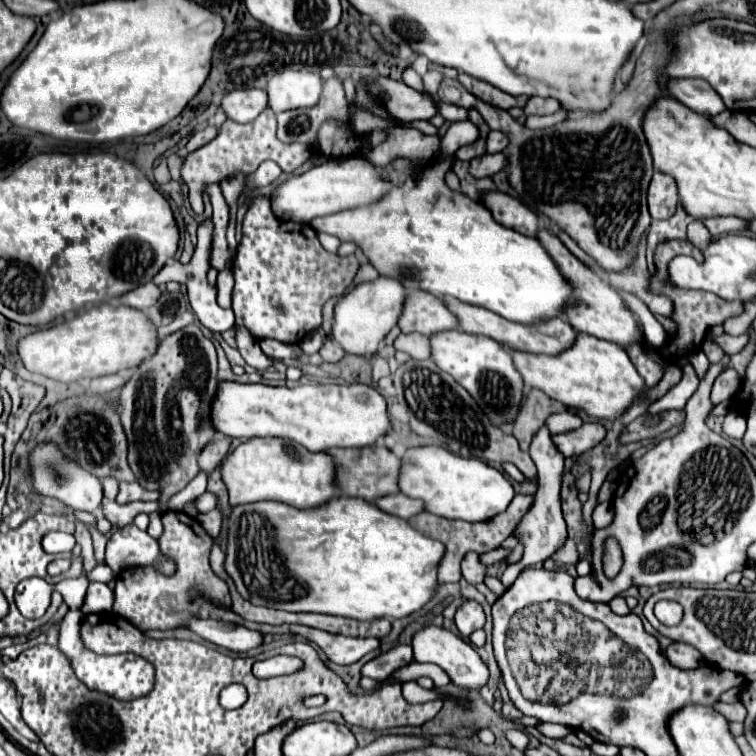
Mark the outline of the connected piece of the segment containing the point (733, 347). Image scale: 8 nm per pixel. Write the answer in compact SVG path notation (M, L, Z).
M744 333L744 335L740 335L740 337L730 337L730 335L720 335L720 337L716 337L716 343L726 351L726 353L730 353L730 355L734 355L734 353L740 353L744 347L746 347L746 343L750 341L750 335L748 333Z

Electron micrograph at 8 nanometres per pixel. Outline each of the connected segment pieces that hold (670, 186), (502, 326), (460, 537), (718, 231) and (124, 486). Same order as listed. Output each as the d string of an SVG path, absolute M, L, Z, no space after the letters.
M654 173L648 189L648 207L652 219L668 219L674 215L678 205L678 191L672 177L664 177L664 173Z
M442 297L442 301L456 315L460 331L472 333L472 335L486 335L486 337L490 337L490 339L494 339L494 341L510 347L510 349L556 355L558 351L572 347L572 343L576 339L576 331L562 317L546 319L546 321L534 323L534 325L522 325L522 323L512 323L508 319L500 319L500 315L492 315L492 311L484 311L484 307L472 307L468 303L460 303L458 299L452 299L452 297Z
M516 495L512 499L512 503L508 505L506 511L498 513L496 517L488 519L488 521L482 521L482 523L468 523L468 521L452 521L452 519L444 519L444 517L436 517L428 511L422 511L418 515L412 515L408 519L408 523L420 531L422 535L430 537L430 539L436 539L444 545L444 557L440 559L440 565L438 565L438 583L458 583L462 573L460 573L460 561L462 557L468 553L468 551L476 551L476 553L486 553L486 551L492 551L496 549L516 527L516 523L522 519L522 515L528 511L528 507L532 505L532 495Z
M716 217L716 219L706 219L704 225L712 235L724 235L724 233L744 233L748 231L746 221L738 217Z
M120 483L120 493L116 497L118 503L132 503L132 501L158 501L158 491L148 491L140 487L140 483Z

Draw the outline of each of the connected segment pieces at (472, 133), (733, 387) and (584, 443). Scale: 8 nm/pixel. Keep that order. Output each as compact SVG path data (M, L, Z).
M456 121L448 127L446 135L442 137L442 153L446 155L454 155L456 149L460 149L462 145L468 145L472 141L478 139L478 131L476 125L470 121Z
M726 369L716 377L716 383L712 387L712 401L718 405L720 401L730 399L740 387L740 375L736 369Z
M584 423L580 429L552 435L552 443L564 457L574 457L596 447L604 437L606 429L602 423Z

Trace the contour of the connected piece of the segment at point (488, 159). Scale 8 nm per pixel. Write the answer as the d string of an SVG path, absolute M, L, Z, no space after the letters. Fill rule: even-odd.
M486 153L486 155L478 157L478 159L472 159L468 171L470 171L472 177L490 177L490 175L502 171L504 167L506 167L506 163L504 163L502 153L494 153L494 155Z

